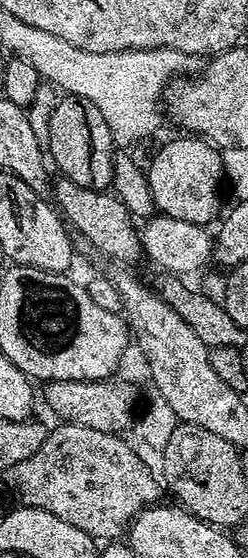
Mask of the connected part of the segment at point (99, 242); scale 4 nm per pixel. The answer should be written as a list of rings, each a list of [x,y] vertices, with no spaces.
[[[61,177],[59,181],[54,186],[55,203],[71,229],[82,232],[82,236],[90,240],[93,251],[100,253],[101,250],[106,257],[112,258],[108,260],[116,264],[132,264],[128,262],[136,262],[142,258],[142,234],[138,226],[136,230],[137,223],[126,204],[120,202],[112,192],[82,188],[65,177]]]

